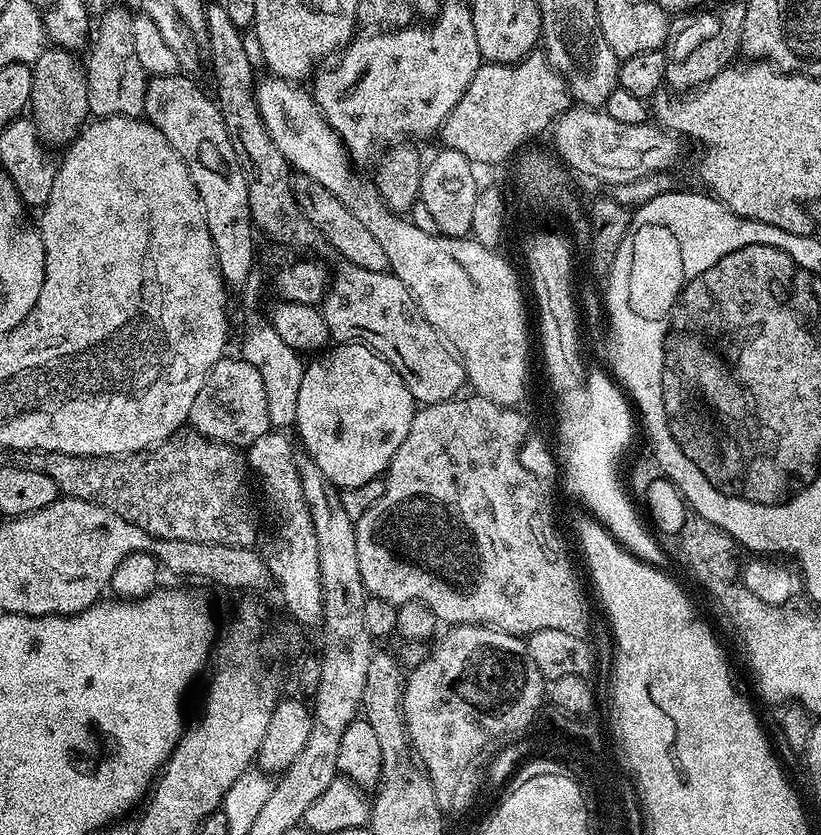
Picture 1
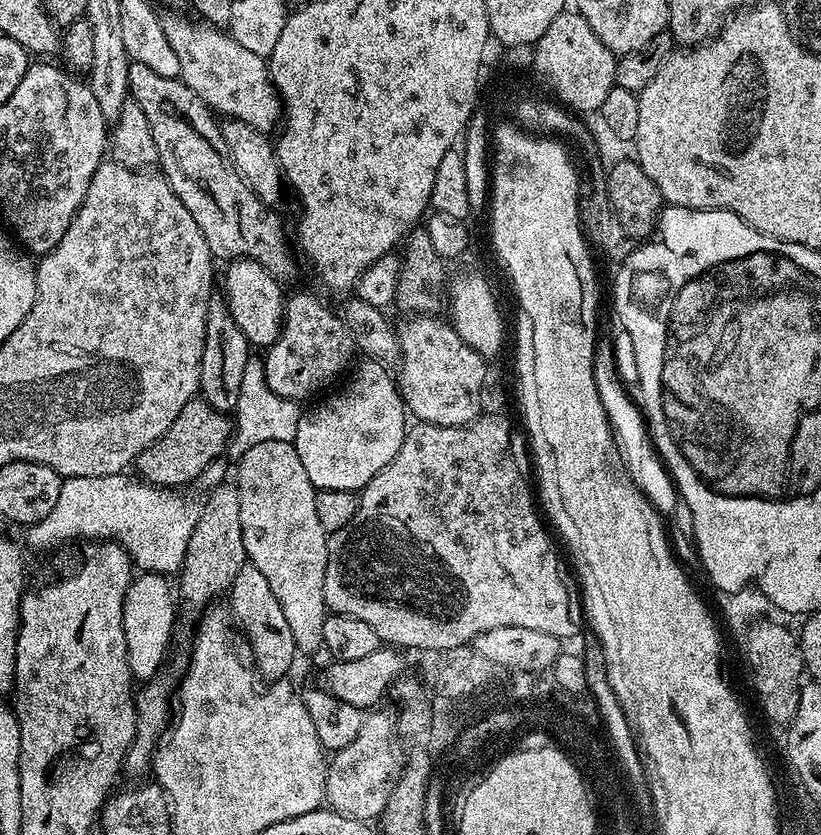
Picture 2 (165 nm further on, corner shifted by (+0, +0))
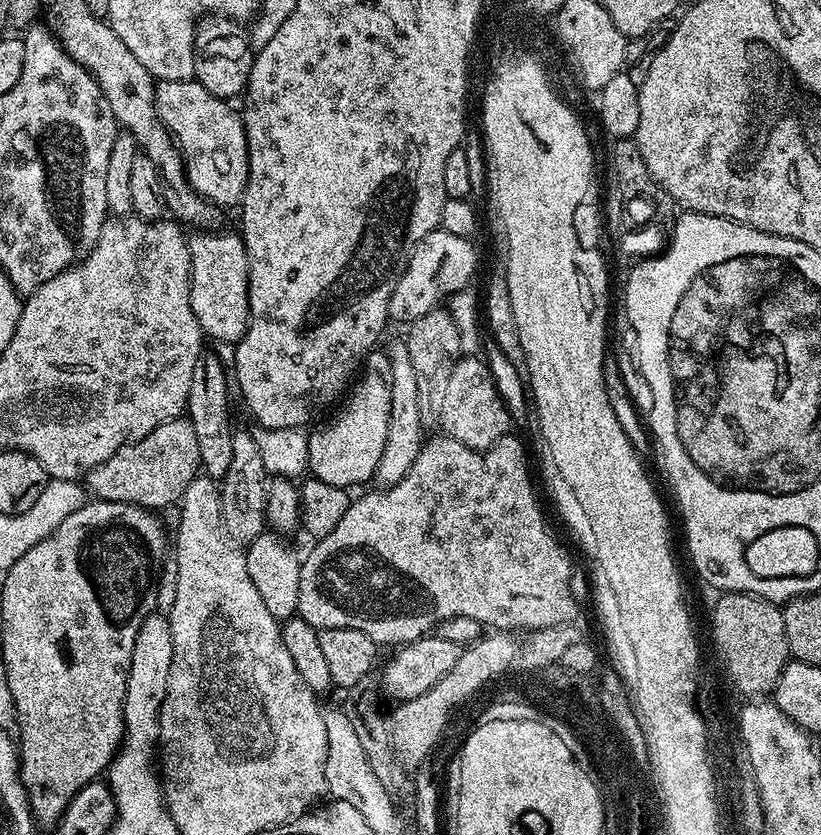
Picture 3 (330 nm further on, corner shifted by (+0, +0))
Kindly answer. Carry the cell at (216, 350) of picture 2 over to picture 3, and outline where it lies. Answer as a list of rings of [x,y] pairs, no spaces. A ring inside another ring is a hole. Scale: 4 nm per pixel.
[[[201,355],[194,366],[194,378],[190,378],[186,418],[194,426],[194,434],[198,434],[200,467],[217,482],[223,481],[226,470],[230,470],[230,461],[234,458],[234,425],[232,408],[228,405],[228,384],[230,388],[230,376],[224,373],[223,362],[216,356]]]

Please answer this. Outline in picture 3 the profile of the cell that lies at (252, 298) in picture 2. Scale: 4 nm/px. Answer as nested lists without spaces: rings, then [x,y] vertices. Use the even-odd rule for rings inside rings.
[[[196,230],[188,236],[190,250],[190,306],[194,310],[194,318],[198,318],[200,331],[205,337],[221,340],[228,346],[241,340],[248,329],[250,310],[248,309],[248,255],[244,240],[235,231]]]

